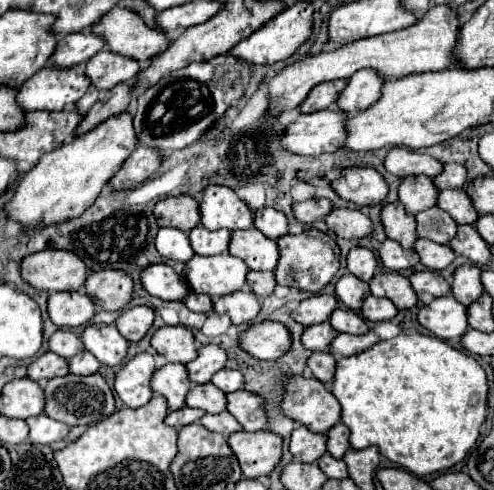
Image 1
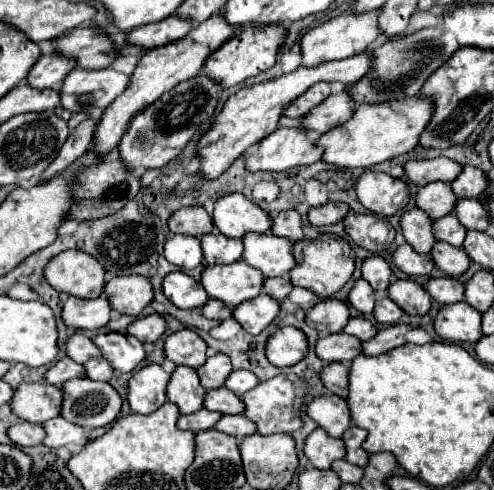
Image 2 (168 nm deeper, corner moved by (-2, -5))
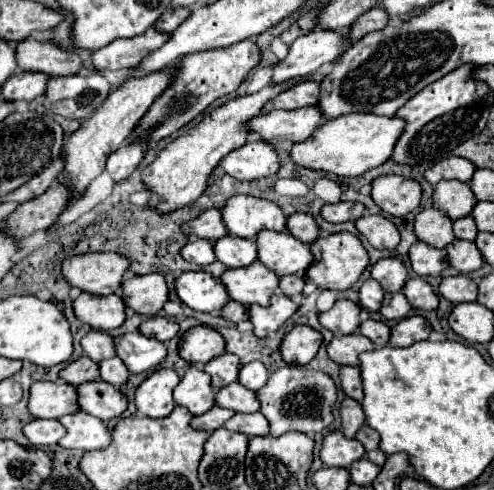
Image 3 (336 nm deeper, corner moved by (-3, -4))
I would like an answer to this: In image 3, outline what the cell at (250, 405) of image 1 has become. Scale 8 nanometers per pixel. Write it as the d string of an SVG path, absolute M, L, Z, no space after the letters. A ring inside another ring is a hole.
M284 366L270 374L270 380L256 392L256 396L262 404L260 412L270 422L272 436L282 436L290 430L314 436L334 422L334 404L338 400L338 388L336 382L320 370Z

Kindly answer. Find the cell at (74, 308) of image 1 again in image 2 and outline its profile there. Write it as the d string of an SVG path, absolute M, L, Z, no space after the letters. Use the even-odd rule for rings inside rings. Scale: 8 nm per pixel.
M103 295L97 299L69 297L63 303L61 317L71 329L101 329L109 321L109 313L109 301Z

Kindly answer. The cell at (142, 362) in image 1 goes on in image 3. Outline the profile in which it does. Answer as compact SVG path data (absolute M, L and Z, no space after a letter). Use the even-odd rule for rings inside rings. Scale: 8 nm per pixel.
M156 370L150 374L136 390L136 408L142 416L148 418L166 418L176 402L172 398L172 390L178 386L180 378L174 370Z

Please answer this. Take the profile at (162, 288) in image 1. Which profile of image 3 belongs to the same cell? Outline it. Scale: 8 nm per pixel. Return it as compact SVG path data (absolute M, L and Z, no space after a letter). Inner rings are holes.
M204 270L184 272L176 278L174 286L180 300L188 308L198 312L218 312L224 302L228 302L228 292L224 290L224 284Z

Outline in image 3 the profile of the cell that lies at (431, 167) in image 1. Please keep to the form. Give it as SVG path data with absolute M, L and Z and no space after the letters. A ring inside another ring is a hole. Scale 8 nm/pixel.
M452 156L452 158L446 158L446 160L438 162L430 170L426 170L426 180L432 186L436 186L442 180L462 180L462 182L468 182L474 176L474 172L476 172L476 166L470 160L460 158L460 156Z

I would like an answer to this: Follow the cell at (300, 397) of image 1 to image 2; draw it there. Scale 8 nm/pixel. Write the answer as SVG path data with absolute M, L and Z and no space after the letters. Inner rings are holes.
M321 395L321 397L315 397L307 405L307 415L321 429L325 429L327 435L331 435L331 437L341 437L343 431L351 423L347 403L345 403L343 397L337 397L337 395Z

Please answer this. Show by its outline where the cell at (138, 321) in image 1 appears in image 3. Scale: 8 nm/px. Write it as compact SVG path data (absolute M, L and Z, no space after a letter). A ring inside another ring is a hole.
M154 316L150 320L146 320L142 326L140 326L140 332L148 338L158 338L162 342L174 338L178 334L180 326L174 318L168 318L168 316Z

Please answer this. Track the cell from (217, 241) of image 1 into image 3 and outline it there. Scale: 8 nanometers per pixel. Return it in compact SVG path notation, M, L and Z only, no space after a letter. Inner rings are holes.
M224 236L214 244L216 258L224 262L228 268L242 268L252 264L258 258L258 248L254 240L238 238L238 236Z

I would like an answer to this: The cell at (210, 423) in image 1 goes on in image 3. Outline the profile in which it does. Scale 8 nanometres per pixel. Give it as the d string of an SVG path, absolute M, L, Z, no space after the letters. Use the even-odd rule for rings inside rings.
M234 414L228 422L226 422L228 430L234 432L242 432L246 436L266 436L268 434L268 420L260 414Z

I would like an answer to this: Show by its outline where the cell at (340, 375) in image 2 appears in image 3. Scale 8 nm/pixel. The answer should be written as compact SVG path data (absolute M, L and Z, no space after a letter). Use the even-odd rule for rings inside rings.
M352 366L340 368L340 380L342 380L342 390L344 390L350 398L354 398L354 400L358 400L358 402L364 398L360 368L352 368Z

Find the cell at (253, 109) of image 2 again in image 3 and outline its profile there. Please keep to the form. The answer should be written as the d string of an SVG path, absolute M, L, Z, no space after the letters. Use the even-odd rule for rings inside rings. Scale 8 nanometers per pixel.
M284 84L266 86L252 96L232 98L226 104L222 104L220 108L206 114L198 126L188 130L188 134L176 138L164 150L160 150L156 160L148 168L142 170L142 182L150 190L150 198L148 198L146 206L154 208L158 214L168 214L172 210L180 210L184 206L190 206L206 190L208 176L218 166L218 162L228 152L240 148L246 142L246 136L248 136L246 122L250 118L258 116L262 106L286 88L288 86L284 86Z

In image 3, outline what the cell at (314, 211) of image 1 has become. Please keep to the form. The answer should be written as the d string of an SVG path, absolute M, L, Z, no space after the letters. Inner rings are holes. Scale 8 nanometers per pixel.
M338 202L338 204L324 204L322 218L328 222L356 222L364 214L364 204L360 202Z

